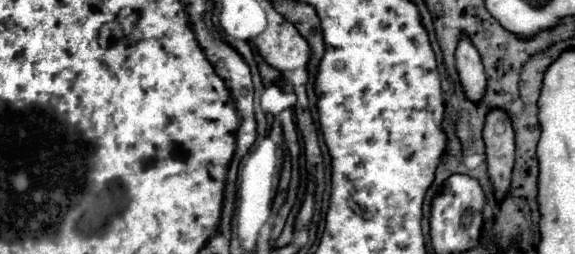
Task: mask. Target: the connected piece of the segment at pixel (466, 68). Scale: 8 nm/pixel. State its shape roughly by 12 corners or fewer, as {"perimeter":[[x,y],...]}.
{"perimeter":[[466,36],[456,50],[456,70],[466,98],[478,104],[486,74]]}

